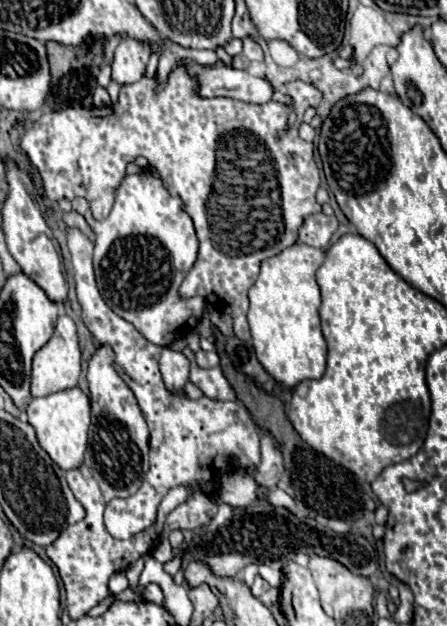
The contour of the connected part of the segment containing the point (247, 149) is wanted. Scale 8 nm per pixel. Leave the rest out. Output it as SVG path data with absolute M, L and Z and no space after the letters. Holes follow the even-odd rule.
M184 67L172 69L168 85L160 95L154 93L154 87L156 79L142 77L136 85L120 87L120 101L112 107L86 108L72 105L66 109L46 111L30 129L26 129L20 147L28 155L30 163L38 169L48 199L60 201L64 197L86 197L92 203L92 215L98 221L110 213L112 189L116 189L116 185L120 185L122 177L125 177L126 165L132 163L138 155L144 155L148 163L160 173L168 193L182 199L200 239L198 261L184 279L180 295L192 297L192 293L198 293L218 311L228 313L232 317L234 335L248 343L248 287L256 281L260 263L282 253L286 247L292 247L304 221L310 215L320 213L320 205L314 199L320 187L320 171L314 161L314 145L302 141L298 135L304 111L308 107L320 105L320 91L310 83L292 81L286 85L291 103L268 101L264 105L254 105L226 97L202 99L194 93L196 79L190 77ZM290 113L296 113L296 125L288 131L286 141L276 141L274 133L286 127Z

